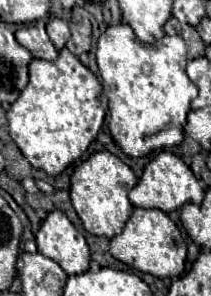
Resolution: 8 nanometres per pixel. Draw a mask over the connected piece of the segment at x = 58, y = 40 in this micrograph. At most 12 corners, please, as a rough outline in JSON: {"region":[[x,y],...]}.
{"region":[[49,19],[47,33],[57,49],[69,39],[69,23]]}

